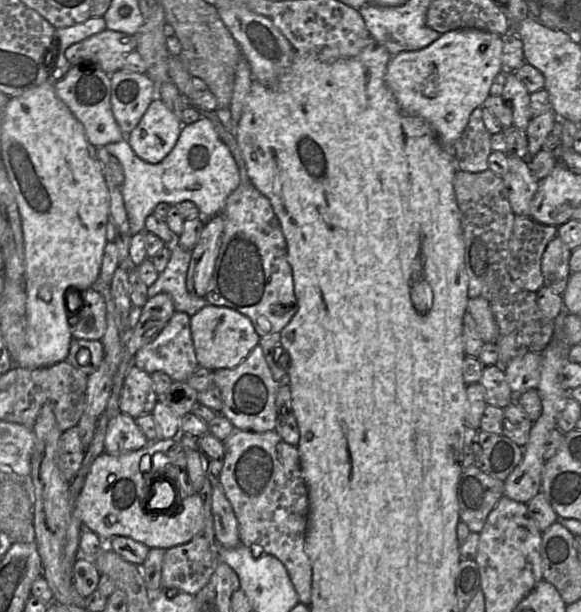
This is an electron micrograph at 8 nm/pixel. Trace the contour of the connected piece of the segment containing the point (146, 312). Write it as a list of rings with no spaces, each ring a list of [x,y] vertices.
[[[158,293],[148,299],[142,307],[137,325],[131,330],[128,349],[132,355],[146,344],[152,342],[161,333],[176,312],[171,297]]]

